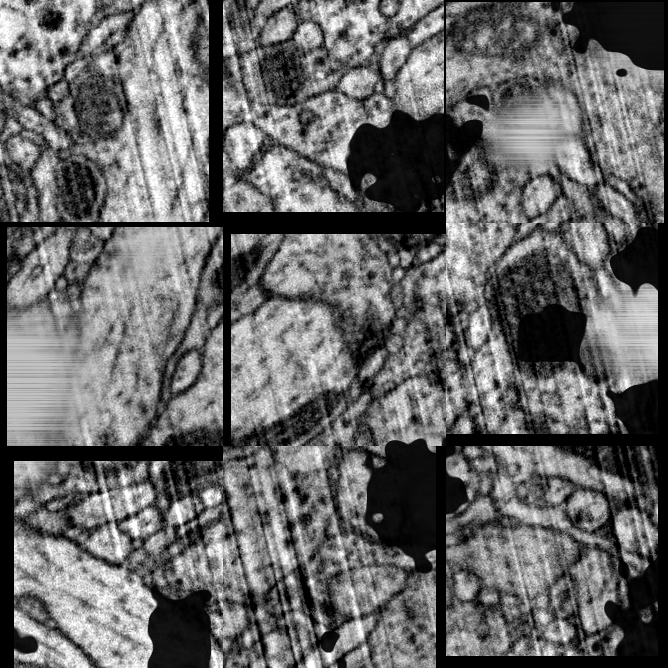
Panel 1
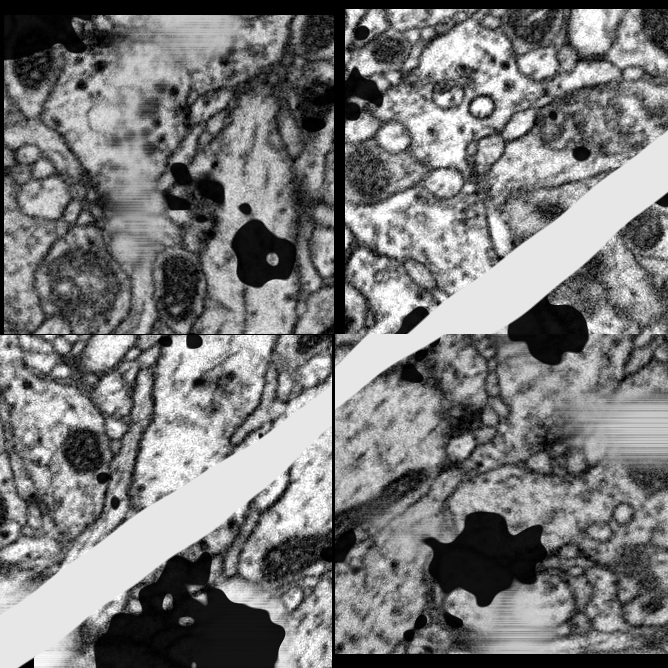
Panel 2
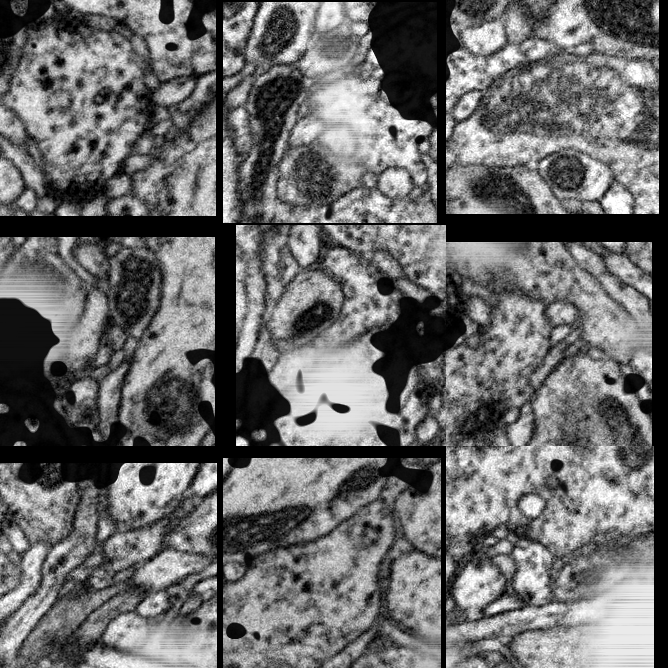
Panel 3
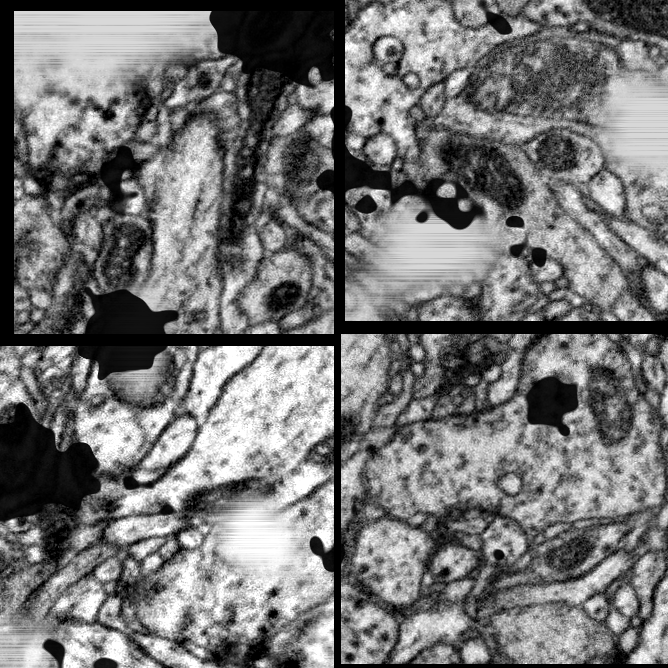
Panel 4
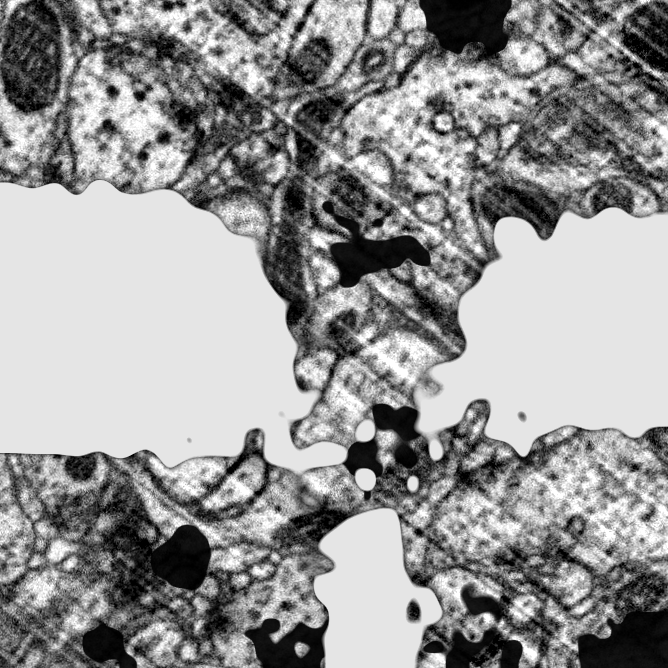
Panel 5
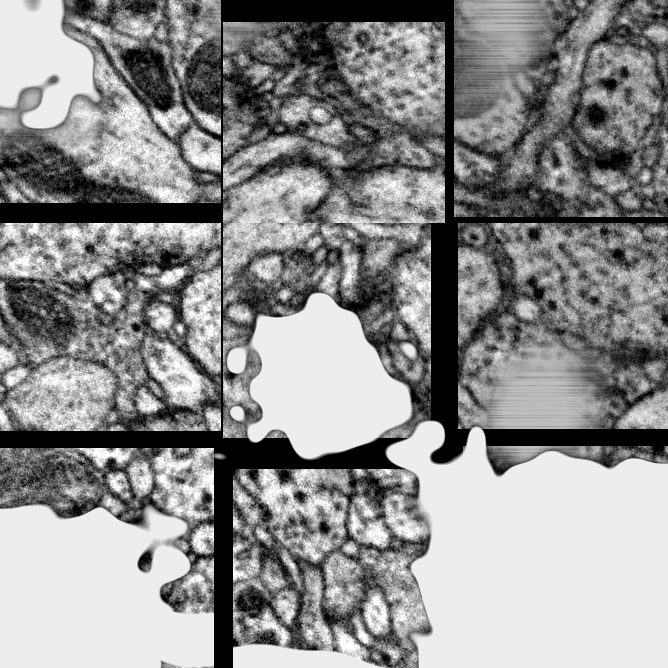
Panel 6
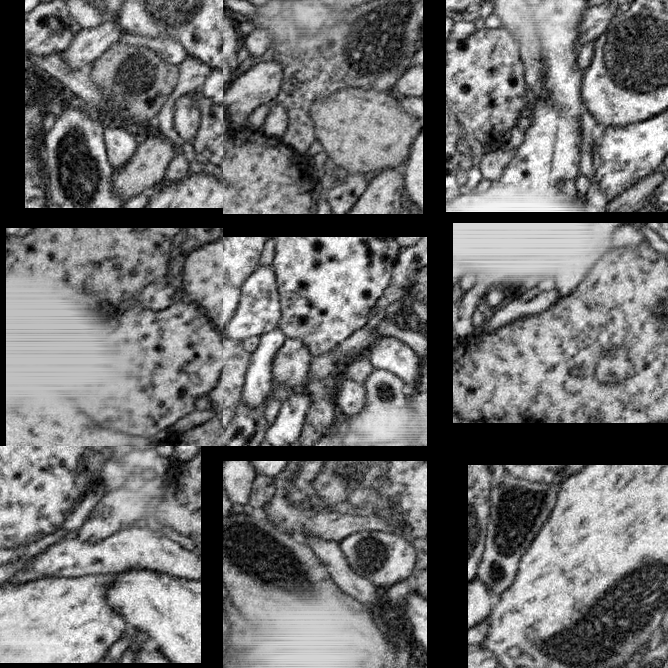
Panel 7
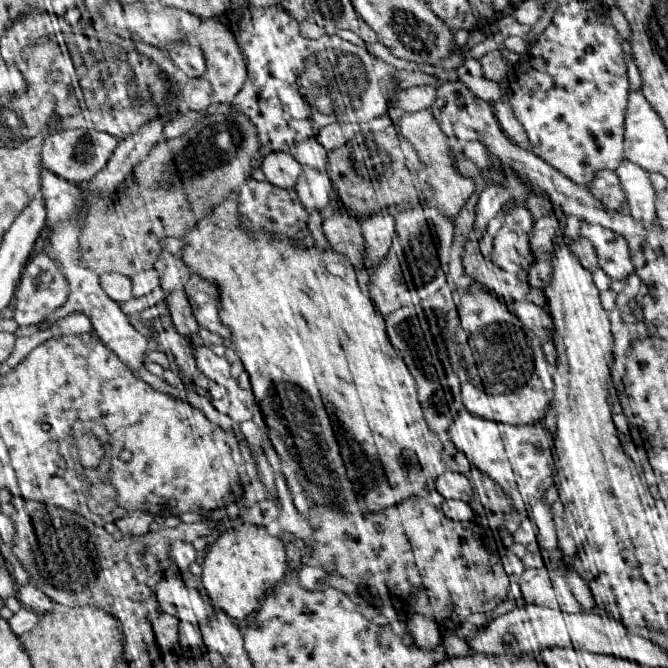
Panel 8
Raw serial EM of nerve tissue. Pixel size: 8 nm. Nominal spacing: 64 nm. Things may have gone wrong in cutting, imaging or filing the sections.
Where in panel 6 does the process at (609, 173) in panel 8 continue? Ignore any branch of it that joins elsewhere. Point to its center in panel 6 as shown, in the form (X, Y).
(343, 587)

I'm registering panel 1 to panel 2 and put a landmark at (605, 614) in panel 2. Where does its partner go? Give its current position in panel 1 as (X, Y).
(500, 494)

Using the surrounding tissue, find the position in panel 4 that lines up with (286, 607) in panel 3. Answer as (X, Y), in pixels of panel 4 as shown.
(244, 580)

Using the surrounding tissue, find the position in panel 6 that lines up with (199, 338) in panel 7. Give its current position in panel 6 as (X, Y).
(487, 353)

